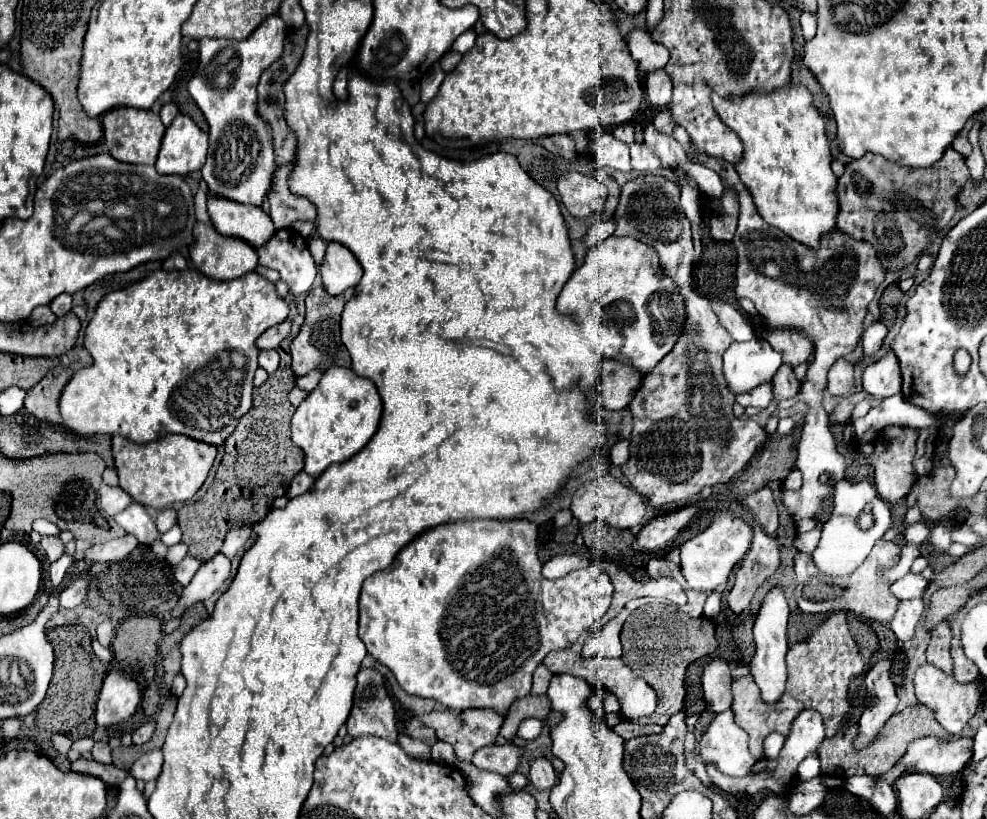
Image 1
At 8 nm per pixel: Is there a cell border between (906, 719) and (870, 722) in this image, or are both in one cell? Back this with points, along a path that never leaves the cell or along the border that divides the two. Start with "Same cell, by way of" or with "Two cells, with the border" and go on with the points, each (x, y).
Two cells, with the border (862, 749), (865, 746), (871, 745), (871, 742), (878, 738), (885, 722), (888, 722), (888, 719), (898, 711)

